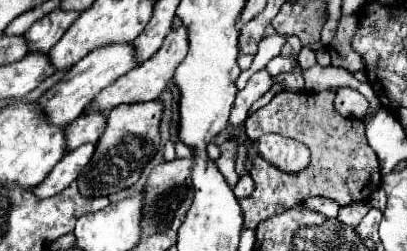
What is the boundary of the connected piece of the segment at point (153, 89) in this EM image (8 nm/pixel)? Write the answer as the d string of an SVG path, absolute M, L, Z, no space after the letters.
M181 26L179 30L173 30L165 36L165 42L163 46L157 50L157 54L153 54L149 60L145 60L143 64L135 66L133 70L125 72L123 76L119 76L111 86L107 86L105 90L101 90L97 94L97 98L93 98L93 102L89 102L89 106L83 110L85 114L91 114L91 112L109 112L111 108L119 106L119 104L137 104L137 102L149 102L149 100L155 100L165 88L167 84L171 82L173 74L175 74L175 68L179 66L179 62L185 58L189 50L189 44L187 44L187 30L185 26Z

